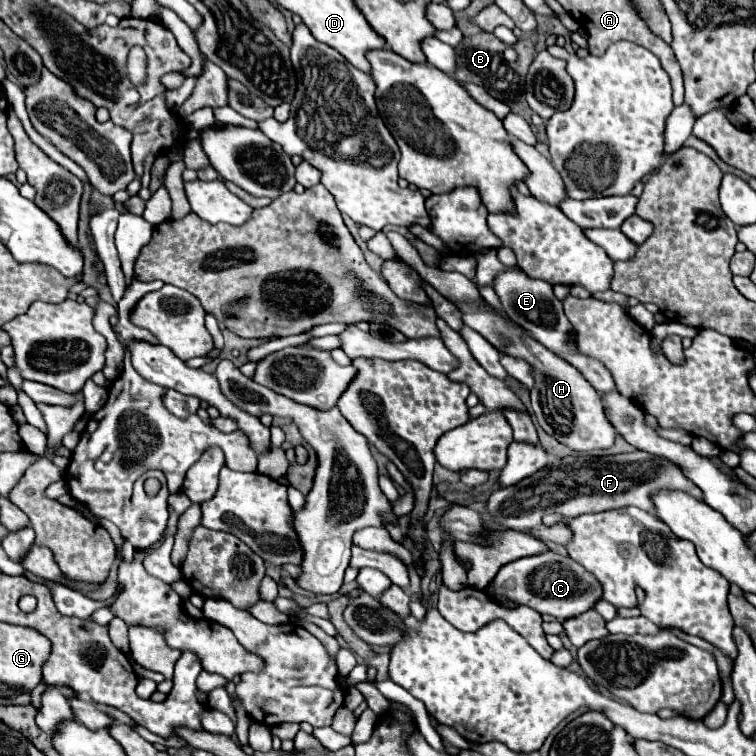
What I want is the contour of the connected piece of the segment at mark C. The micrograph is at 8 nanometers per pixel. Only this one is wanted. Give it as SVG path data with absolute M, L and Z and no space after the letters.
M552 550L502 566L494 578L494 586L486 590L492 596L506 596L518 604L526 604L540 614L552 614L560 622L594 608L594 604L602 600L602 586L598 580L594 580L594 576L590 576L582 564Z

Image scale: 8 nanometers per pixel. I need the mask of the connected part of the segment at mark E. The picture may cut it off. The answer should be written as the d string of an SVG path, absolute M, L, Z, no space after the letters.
M508 268L500 276L494 278L492 288L498 294L500 304L502 304L504 312L508 314L508 318L512 322L522 326L532 338L536 338L540 344L544 344L550 352L558 354L560 358L564 358L572 366L576 366L596 390L614 390L616 388L608 368L602 366L602 362L594 360L592 356L586 356L586 354L578 352L578 348L576 348L576 344L570 336L572 334L572 324L568 322L568 318L562 310L562 302L554 296L552 286L546 284L546 280L530 278L530 276L526 276L526 272L518 270L518 268Z

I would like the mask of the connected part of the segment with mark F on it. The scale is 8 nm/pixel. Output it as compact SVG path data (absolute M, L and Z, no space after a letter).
M634 450L614 456L564 456L554 460L552 466L540 468L534 476L528 476L510 488L494 490L490 494L488 514L494 526L526 532L558 544L568 544L570 528L564 524L548 528L542 524L542 516L562 514L564 518L576 518L588 512L604 512L624 506L636 506L654 514L654 504L650 500L650 492L654 490L682 490L702 498L702 490L686 480L674 464L664 458Z

